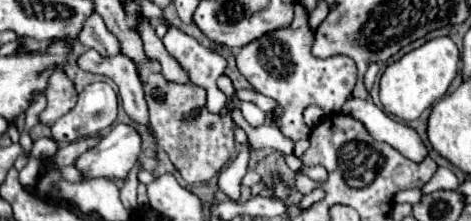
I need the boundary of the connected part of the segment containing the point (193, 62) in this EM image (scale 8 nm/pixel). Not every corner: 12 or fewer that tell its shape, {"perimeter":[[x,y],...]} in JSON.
{"perimeter":[[177,27],[163,37],[191,83],[207,89],[207,109],[219,113],[227,97],[217,77],[227,59]]}

